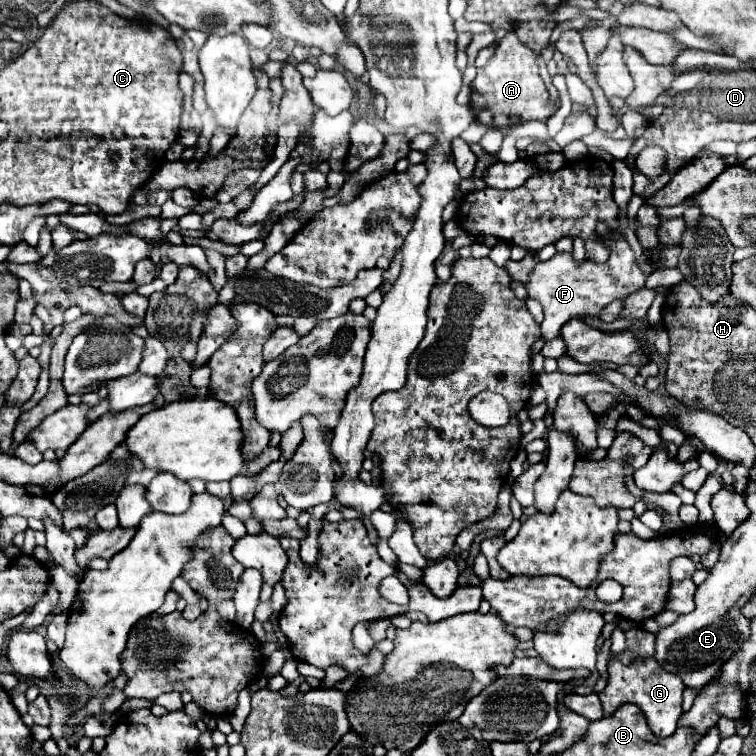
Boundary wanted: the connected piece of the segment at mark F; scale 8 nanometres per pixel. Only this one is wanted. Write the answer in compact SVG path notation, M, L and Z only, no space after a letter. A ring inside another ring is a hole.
M616 231L608 239L608 245L612 245L612 257L604 265L586 261L578 267L570 253L556 253L550 261L538 263L536 269L532 269L530 279L524 287L528 291L528 297L536 299L544 309L544 323L542 323L544 341L558 337L562 325L568 323L572 317L576 319L598 317L600 311L614 299L626 299L630 293L644 287L648 277L638 269L634 253L626 243L626 239Z

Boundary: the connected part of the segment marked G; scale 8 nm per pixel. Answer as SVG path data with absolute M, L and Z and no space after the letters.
M654 657L636 659L630 665L622 665L620 661L612 661L612 663L608 663L608 675L610 675L608 685L600 693L604 717L610 717L620 705L632 703L632 705L640 707L640 711L644 713L644 717L648 721L648 727L652 729L652 733L656 737L670 737L676 731L676 723L682 715L682 707L680 707L682 705L682 691L686 689L684 683L680 681L680 677L660 669L660 665Z

